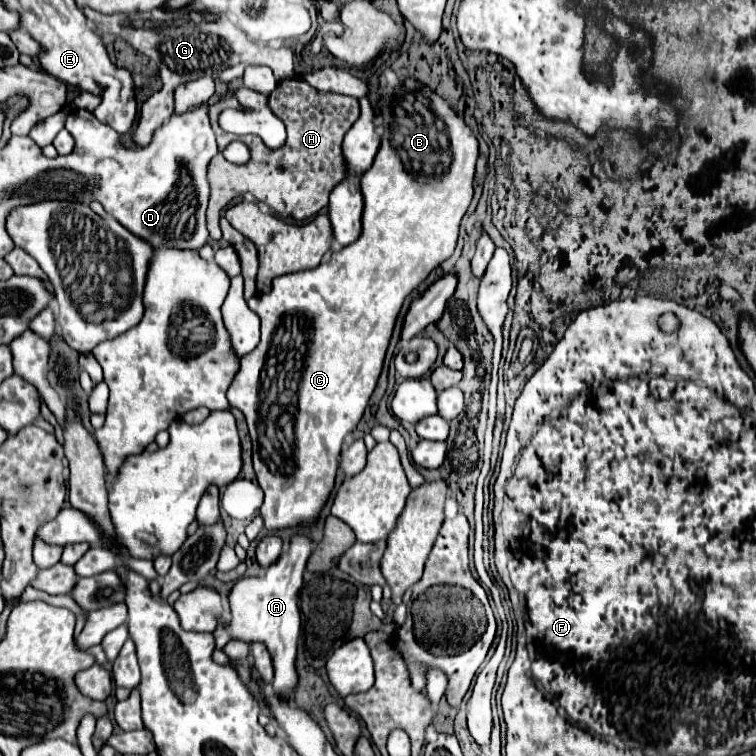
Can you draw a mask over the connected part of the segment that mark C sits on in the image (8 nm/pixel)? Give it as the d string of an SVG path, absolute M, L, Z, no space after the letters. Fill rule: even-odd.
M420 84L422 92L416 90L416 94L424 94L424 98L428 98L428 110L432 110L432 114L436 114L436 118L440 118L440 122L444 122L444 126L448 126L448 146L452 146L452 166L448 166L448 174L444 174L444 180L440 182L420 182L420 178L412 178L412 174L408 174L408 170L404 170L404 162L400 162L400 154L396 154L396 146L392 146L392 134L382 134L382 144L380 144L380 150L374 158L374 164L372 168L360 178L360 190L362 190L362 196L364 196L364 212L362 212L362 234L360 238L354 242L354 244L348 244L346 248L338 250L338 252L332 252L330 258L326 262L322 262L318 268L312 268L312 270L302 270L302 272L294 272L294 274L286 274L286 276L280 276L280 278L274 278L272 280L272 290L268 294L254 294L250 300L248 300L248 306L258 314L260 322L262 322L262 340L260 344L246 356L240 358L240 370L236 372L236 378L232 380L230 388L228 388L228 400L230 400L230 406L234 408L240 408L246 416L246 422L248 422L248 428L250 428L250 438L252 438L252 463L254 470L256 470L256 478L258 478L258 484L264 492L264 504L260 508L260 514L264 518L264 526L266 528L288 528L288 526L298 526L302 522L314 522L330 494L330 490L334 488L334 478L336 478L336 470L338 470L338 454L340 454L340 448L342 448L342 442L346 438L346 434L350 434L358 420L362 418L364 414L364 408L368 406L368 400L370 400L370 394L374 392L376 388L376 382L378 382L378 376L382 372L382 362L384 362L384 354L386 354L386 348L388 348L388 342L390 342L390 336L392 336L392 330L394 330L394 322L396 322L396 316L402 308L402 302L404 298L416 288L420 286L428 274L440 266L448 256L452 256L454 248L456 248L456 240L458 240L458 230L460 230L460 222L472 202L472 196L474 196L474 174L476 174L476 160L478 160L478 140L476 136L472 134L470 126L464 122L464 118L460 118L454 108L436 92L432 92L426 84ZM282 418L294 418L294 426L292 430L286 428L280 420Z

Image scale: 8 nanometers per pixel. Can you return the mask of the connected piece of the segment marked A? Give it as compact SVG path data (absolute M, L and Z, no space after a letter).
M294 534L290 540L290 548L284 554L280 554L280 558L270 568L266 568L266 576L236 580L228 594L230 620L214 630L216 648L226 646L230 640L242 640L246 644L264 642L266 650L272 654L272 666L274 666L272 690L282 700L290 700L298 684L294 666L296 646L300 636L298 592L302 588L302 574L310 552L312 552L312 538L304 534Z

